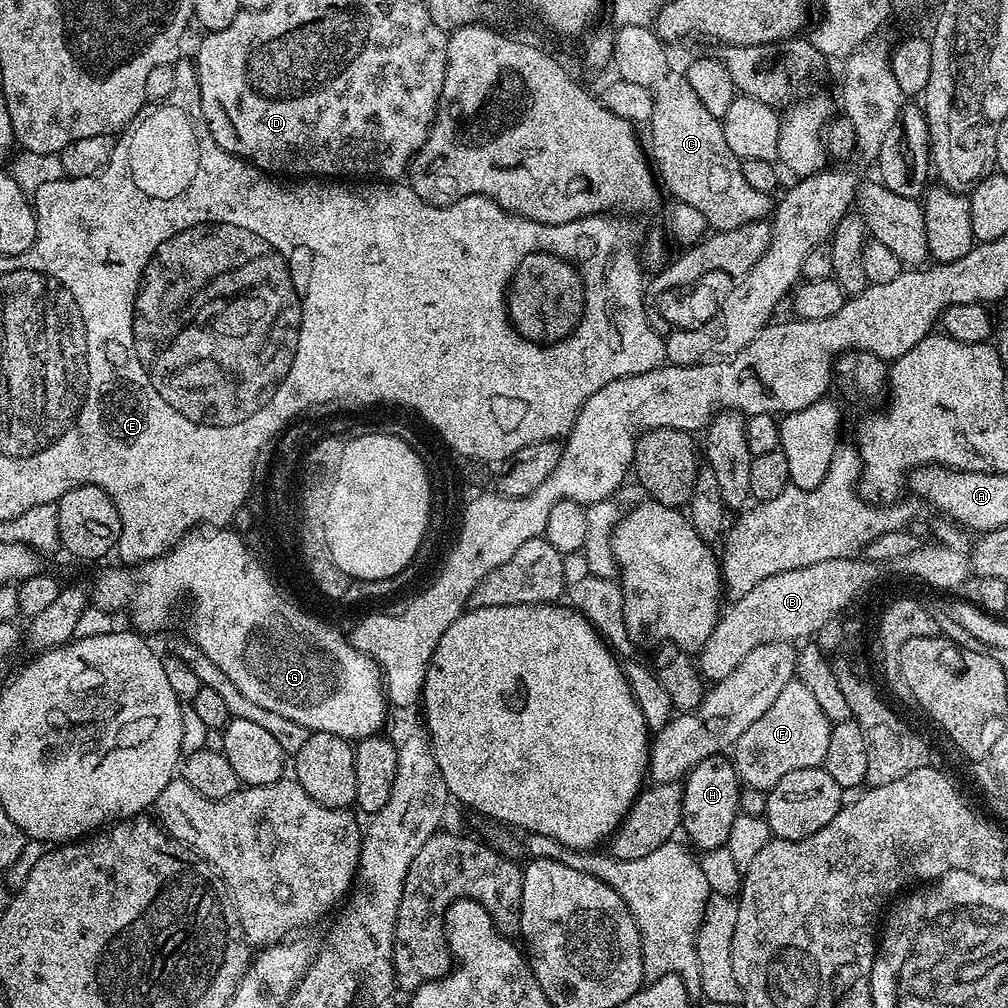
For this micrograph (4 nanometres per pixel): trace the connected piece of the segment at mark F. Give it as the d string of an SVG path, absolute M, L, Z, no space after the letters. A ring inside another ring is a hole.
M795 678L786 682L770 710L766 710L758 722L753 722L731 749L730 759L736 765L741 785L748 787L749 784L764 794L794 770L821 767L826 758L826 746L830 746L832 725L809 688Z

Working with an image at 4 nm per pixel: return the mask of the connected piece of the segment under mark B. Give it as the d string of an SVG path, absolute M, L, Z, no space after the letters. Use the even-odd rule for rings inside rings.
M843 556L830 562L814 562L814 566L802 566L798 570L786 570L782 574L774 574L770 578L762 578L758 586L746 590L746 594L735 597L732 605L725 607L719 613L719 620L709 636L709 640L698 652L698 671L705 681L715 682L726 678L750 650L756 646L769 644L770 642L797 642L805 638L812 638L824 628L828 622L839 617L844 607L855 596L860 596L876 580L877 565L867 558L849 558Z

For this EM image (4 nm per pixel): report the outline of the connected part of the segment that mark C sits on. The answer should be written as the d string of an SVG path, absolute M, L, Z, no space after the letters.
M620 26L615 29L616 36L611 37L611 67L616 67L615 75L626 82L638 82L638 86L646 86L652 92L654 110L650 121L652 128L652 148L650 144L650 160L658 173L661 185L673 197L673 201L694 206L702 218L706 218L709 229L725 232L738 226L746 226L755 220L763 220L773 211L774 200L767 192L754 190L746 182L740 169L740 159L726 146L726 138L721 121L702 106L702 101L694 95L687 75L683 71L675 72L668 56L664 53L665 41L656 35L651 27Z

